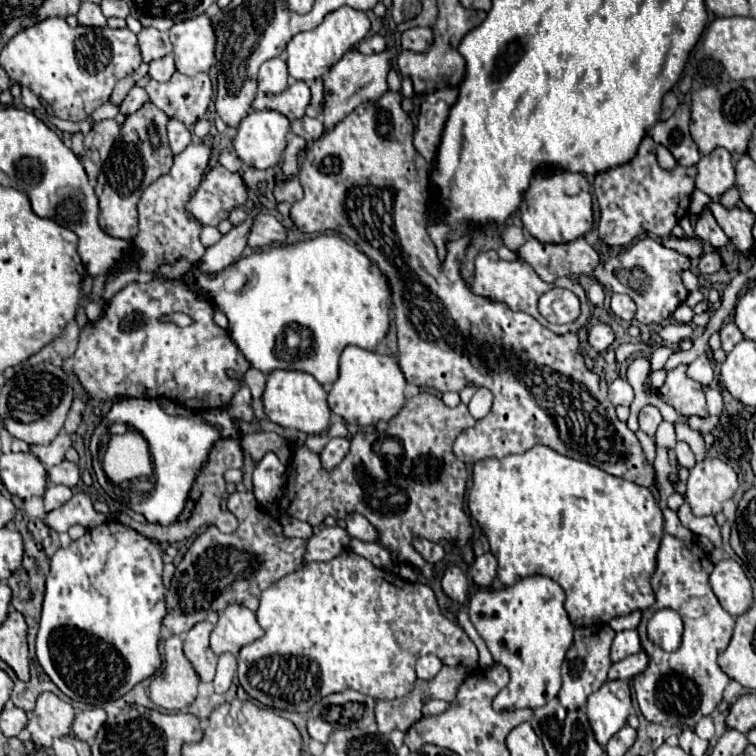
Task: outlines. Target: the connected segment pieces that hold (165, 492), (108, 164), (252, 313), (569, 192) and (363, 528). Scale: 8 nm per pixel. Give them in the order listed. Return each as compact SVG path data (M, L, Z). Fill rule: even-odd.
M116 398L114 404L112 404L112 408L110 408L110 412L105 415L97 428L100 428L100 426L104 424L107 433L107 428L112 425L112 422L132 424L132 428L136 428L136 430L148 440L156 479L154 482L154 492L144 494L142 498L136 498L136 500L126 500L124 504L128 504L132 510L140 512L148 522L158 522L158 524L162 524L162 526L172 524L172 522L178 518L178 514L182 512L184 502L186 502L186 498L188 498L188 490L190 490L190 486L192 486L196 474L200 472L202 464L206 462L212 444L220 438L218 430L212 428L212 426L208 426L208 424L206 424L202 418L198 418L198 416L192 416L192 418L168 416L168 414L158 406L158 402L156 402L156 400L150 400L150 398Z
M146 102L138 112L126 116L120 128L120 138L114 142L110 156L102 166L96 184L96 196L100 200L100 228L114 238L122 238L130 242L138 234L136 204L140 200L142 190L150 186L154 180L158 180L160 176L164 176L172 166L172 152L166 140L166 122L168 116L156 106L152 106L152 102ZM152 124L156 126L156 134L160 136L158 146L150 142Z
M336 232L320 234L320 236L316 236L316 238L310 238L310 240L304 240L304 242L298 242L298 244L290 244L290 246L272 246L272 248L266 248L266 250L256 252L256 254L252 254L252 256L244 256L244 258L240 258L236 264L232 264L228 270L220 272L220 274L216 274L216 276L206 276L206 274L202 274L200 270L194 270L194 288L196 288L200 294L206 292L206 296L214 302L214 306L226 314L230 338L238 344L238 348L242 350L242 354L244 354L246 360L250 362L250 366L258 368L258 370L264 372L264 374L270 374L272 370L278 370L278 368L282 368L282 370L290 368L290 370L302 370L302 372L312 374L320 384L332 384L332 382L336 382L336 378L338 378L338 360L340 360L340 354L342 354L342 350L344 350L346 346L354 344L354 346L362 346L362 348L366 348L366 350L376 350L378 344L386 338L386 334L388 334L388 330L390 330L392 294L390 294L388 280L384 278L384 274L380 272L380 268L376 266L376 262L372 262L364 252L360 252L354 244L348 244L348 242ZM234 280L244 280L244 284L242 284L240 288L236 288L236 286L234 286ZM290 324L306 326L306 328L312 332L314 342L316 342L316 348L314 348L312 356L308 358L310 364L304 364L304 358L302 358L302 360L296 360L296 364L292 364L292 362L286 364L286 360L284 360L282 356L276 356L276 350L280 348L278 342L280 342L280 338L284 336L286 326L290 326Z
M540 172L526 192L522 222L526 232L540 238L540 242L574 242L576 238L582 238L594 226L590 184L582 174L556 172L548 176L548 172Z
M350 514L346 518L346 530L352 538L362 542L376 542L380 534L376 534L376 526L372 526L362 514Z

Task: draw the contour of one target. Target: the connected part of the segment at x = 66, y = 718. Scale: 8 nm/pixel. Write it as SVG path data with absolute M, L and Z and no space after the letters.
M52 692L38 696L34 712L30 712L28 732L36 746L50 746L54 738L66 736L74 720L74 708Z

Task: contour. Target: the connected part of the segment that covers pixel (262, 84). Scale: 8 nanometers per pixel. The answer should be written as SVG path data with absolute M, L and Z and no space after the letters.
M272 58L260 66L258 90L264 94L280 94L288 88L288 68L282 58Z

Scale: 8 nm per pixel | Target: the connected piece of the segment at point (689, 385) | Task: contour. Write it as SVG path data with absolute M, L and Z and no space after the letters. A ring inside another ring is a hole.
M680 364L668 372L664 386L658 390L658 396L674 406L684 416L706 416L706 398L702 384L686 376L686 364Z

